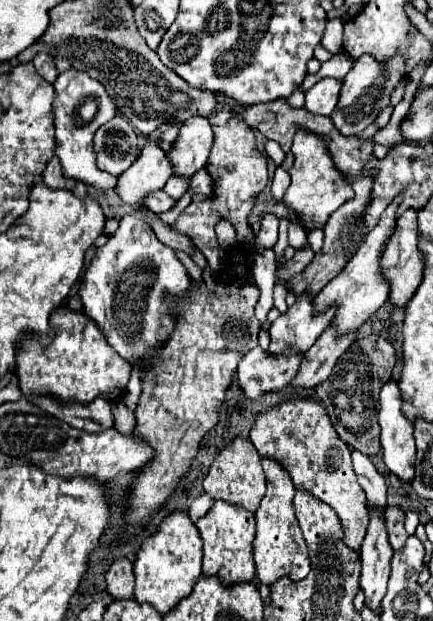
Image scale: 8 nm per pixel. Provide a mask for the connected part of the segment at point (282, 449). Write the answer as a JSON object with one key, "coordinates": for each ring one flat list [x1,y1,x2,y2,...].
{"coordinates":[[296,396,292,400,284,400,256,414,250,440,258,454,276,458,290,472,296,488,304,488,322,502,330,504,342,520,346,544,354,550,360,550,368,526,366,498,362,498,362,486,358,486,356,474,352,470,350,448,338,436,330,416,326,414,326,406,312,398]]}

